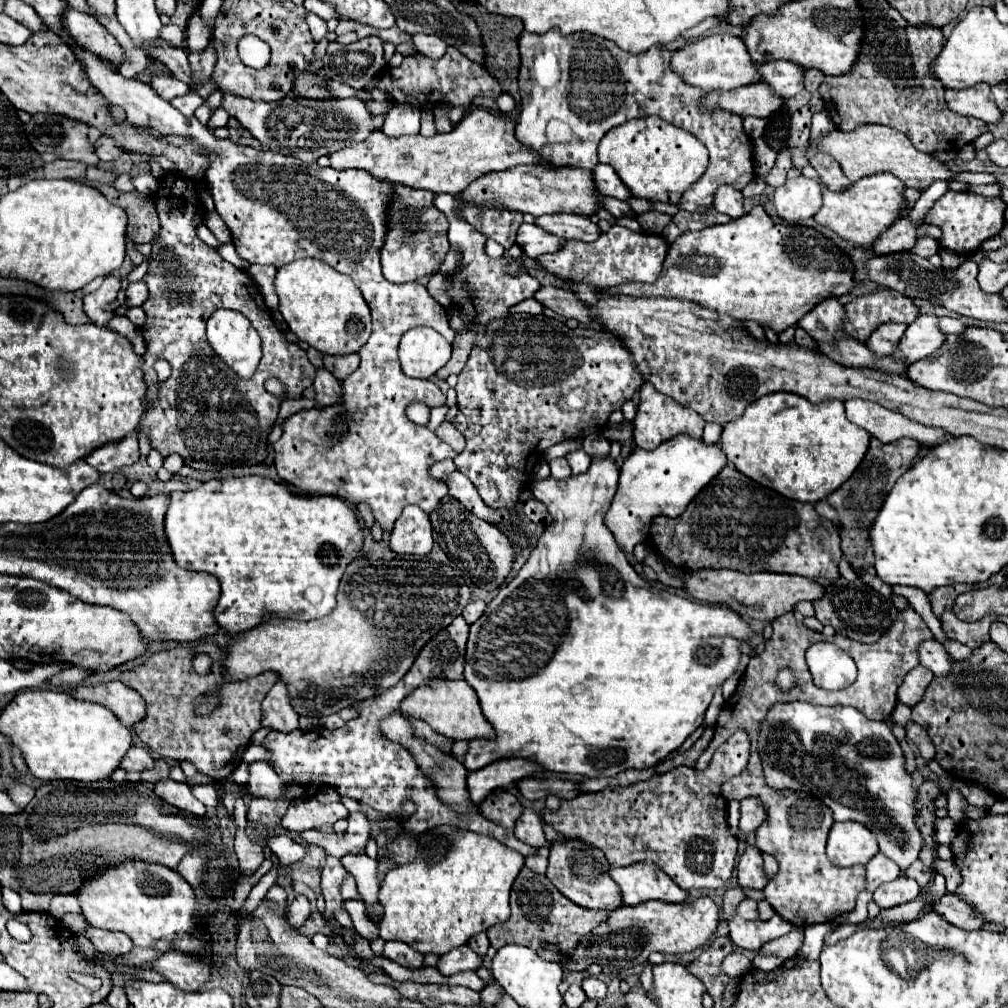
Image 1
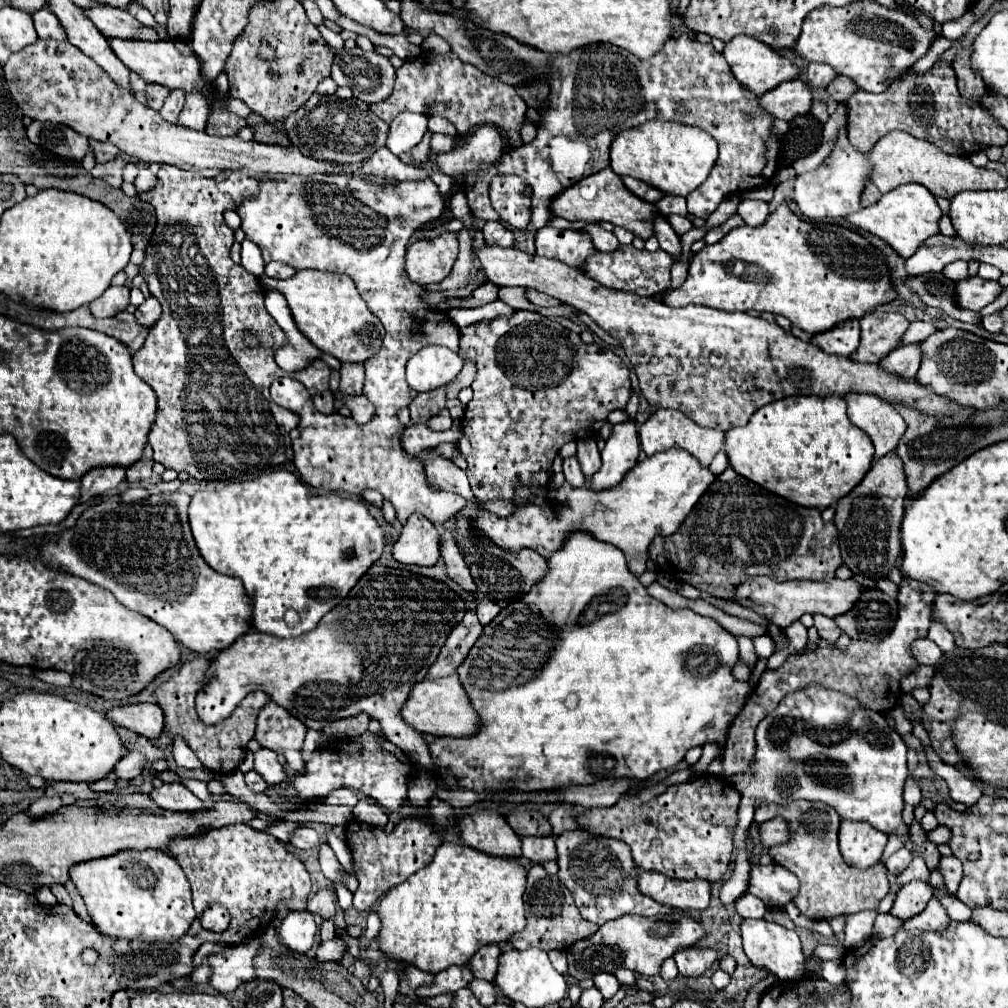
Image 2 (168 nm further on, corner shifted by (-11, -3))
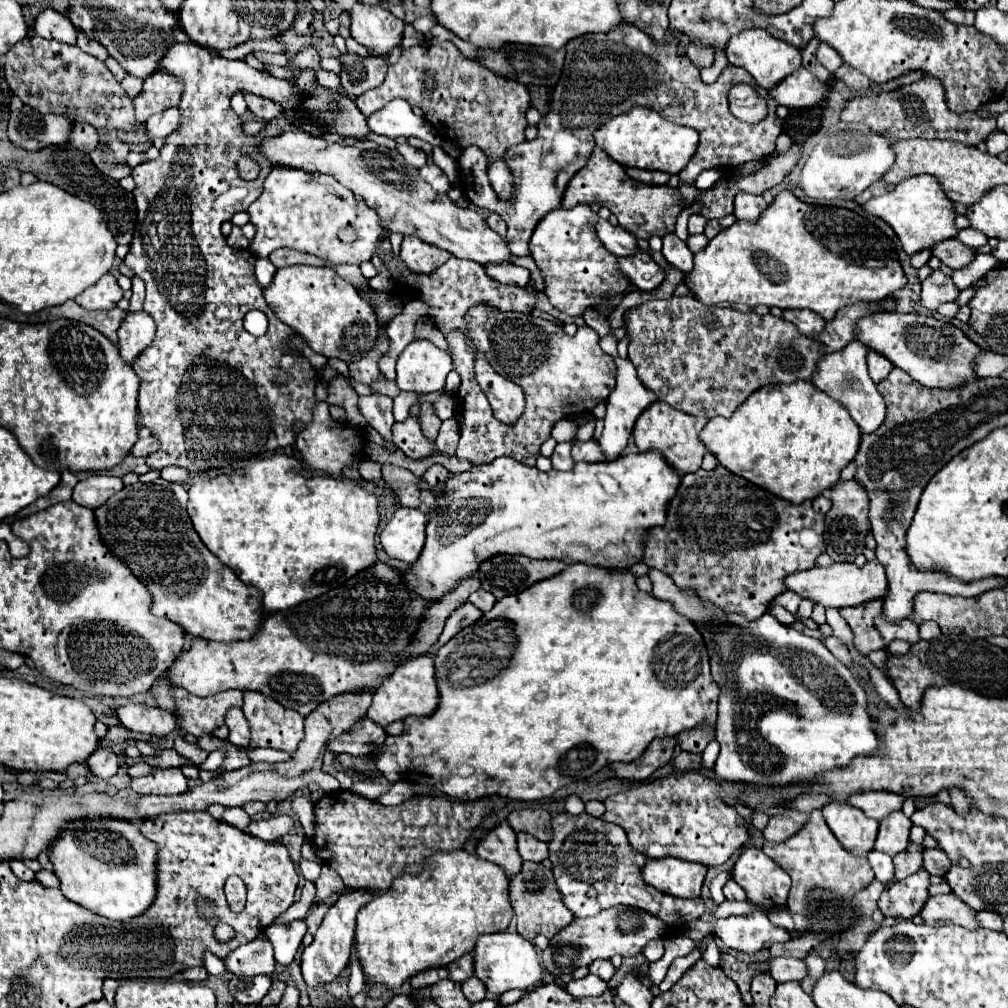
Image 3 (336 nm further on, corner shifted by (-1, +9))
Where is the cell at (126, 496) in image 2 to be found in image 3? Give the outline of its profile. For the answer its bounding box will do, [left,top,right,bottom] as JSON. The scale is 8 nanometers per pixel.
[72,475,122,509]

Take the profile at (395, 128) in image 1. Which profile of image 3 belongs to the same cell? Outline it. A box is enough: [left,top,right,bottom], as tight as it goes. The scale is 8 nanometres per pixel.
[366,99,443,147]

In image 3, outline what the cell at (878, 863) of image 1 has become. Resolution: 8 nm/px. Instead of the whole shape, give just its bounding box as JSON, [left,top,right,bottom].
[874,811,912,857]

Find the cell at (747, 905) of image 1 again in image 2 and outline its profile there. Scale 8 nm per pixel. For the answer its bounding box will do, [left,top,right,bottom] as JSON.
[736,893,766,919]

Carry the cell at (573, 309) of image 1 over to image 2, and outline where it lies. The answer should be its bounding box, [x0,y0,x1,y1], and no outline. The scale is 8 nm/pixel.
[526,289,560,307]

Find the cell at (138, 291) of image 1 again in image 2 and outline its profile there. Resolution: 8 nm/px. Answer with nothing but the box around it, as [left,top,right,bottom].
[134,297,160,325]

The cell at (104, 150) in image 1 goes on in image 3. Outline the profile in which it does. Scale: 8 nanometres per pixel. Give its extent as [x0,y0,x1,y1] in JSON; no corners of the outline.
[68,123,98,153]

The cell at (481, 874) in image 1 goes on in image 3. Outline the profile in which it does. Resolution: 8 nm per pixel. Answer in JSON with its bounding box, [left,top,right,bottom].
[354,851,512,999]

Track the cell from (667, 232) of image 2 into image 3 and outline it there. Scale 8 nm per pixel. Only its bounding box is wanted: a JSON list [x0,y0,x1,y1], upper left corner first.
[662,233,694,273]

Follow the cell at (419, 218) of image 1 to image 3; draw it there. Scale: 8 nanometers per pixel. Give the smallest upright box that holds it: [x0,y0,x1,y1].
[400,237,450,275]

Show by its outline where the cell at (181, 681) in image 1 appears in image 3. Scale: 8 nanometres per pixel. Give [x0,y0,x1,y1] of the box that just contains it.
[172,687,242,737]

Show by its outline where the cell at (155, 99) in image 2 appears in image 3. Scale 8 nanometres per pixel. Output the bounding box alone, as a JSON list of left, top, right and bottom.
[120,75,142,99]

